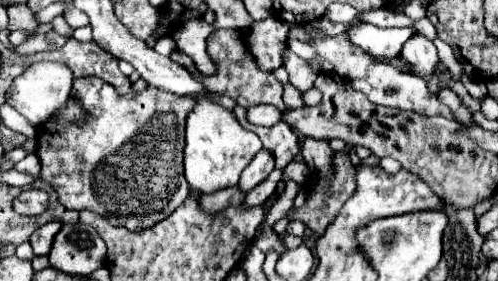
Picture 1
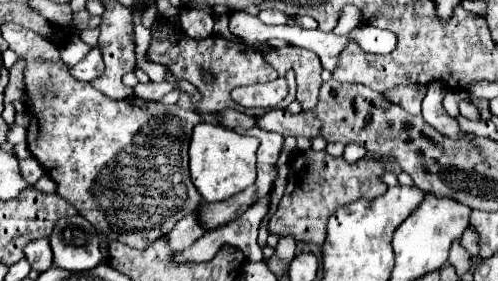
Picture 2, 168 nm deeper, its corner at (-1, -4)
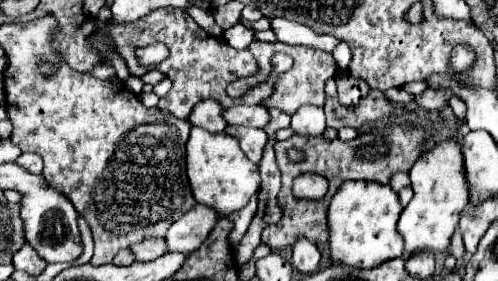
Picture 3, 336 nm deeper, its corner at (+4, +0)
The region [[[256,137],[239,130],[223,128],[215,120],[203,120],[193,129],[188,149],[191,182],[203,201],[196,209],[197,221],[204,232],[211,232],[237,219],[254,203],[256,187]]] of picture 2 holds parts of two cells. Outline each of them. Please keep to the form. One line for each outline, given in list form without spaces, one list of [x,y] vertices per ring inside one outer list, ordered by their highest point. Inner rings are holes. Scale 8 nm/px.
[[[203,120],[193,129],[188,149],[191,182],[195,185],[203,201],[221,202],[254,186],[256,171],[256,137],[242,134],[239,130],[223,128],[215,120]]]
[[[255,186],[244,189],[242,193],[221,202],[202,201],[196,209],[197,221],[204,232],[211,232],[237,219],[254,203]]]

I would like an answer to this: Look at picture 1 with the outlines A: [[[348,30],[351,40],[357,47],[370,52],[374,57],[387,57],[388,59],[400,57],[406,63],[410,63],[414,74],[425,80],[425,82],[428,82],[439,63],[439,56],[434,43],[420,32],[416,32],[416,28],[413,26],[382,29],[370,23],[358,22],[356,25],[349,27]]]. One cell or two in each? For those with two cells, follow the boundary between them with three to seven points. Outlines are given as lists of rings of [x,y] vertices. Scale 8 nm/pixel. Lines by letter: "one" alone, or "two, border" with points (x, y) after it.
A: two, border (417, 32), (403, 44), (398, 53), (399, 56)

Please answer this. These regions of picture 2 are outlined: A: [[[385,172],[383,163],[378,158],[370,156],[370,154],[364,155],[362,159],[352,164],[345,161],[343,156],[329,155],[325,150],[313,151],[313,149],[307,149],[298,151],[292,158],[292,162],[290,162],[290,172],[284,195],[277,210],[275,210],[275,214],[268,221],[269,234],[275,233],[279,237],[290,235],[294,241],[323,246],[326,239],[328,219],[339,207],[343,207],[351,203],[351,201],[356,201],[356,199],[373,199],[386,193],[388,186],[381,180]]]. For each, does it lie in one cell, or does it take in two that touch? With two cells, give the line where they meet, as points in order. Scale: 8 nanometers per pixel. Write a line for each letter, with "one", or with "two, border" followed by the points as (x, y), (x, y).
A: one

